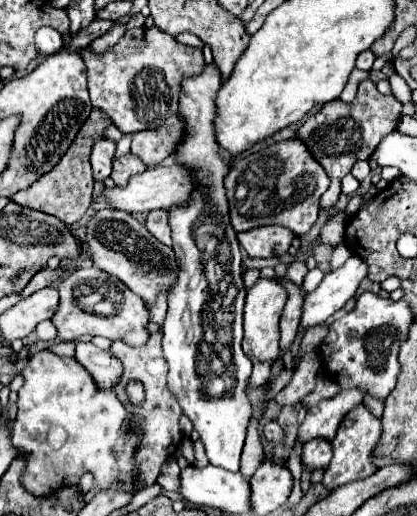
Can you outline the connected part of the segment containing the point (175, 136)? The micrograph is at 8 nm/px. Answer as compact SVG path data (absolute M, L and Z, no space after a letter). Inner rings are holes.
M173 115L173 119L165 121L157 129L135 133L131 153L137 155L147 167L155 167L177 151L183 137L185 137L185 121L181 119L181 115Z

